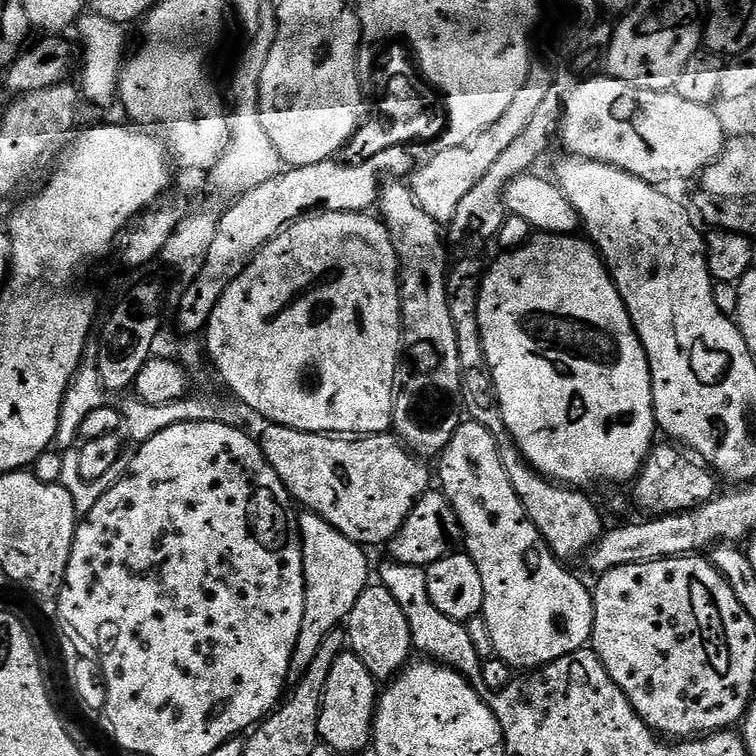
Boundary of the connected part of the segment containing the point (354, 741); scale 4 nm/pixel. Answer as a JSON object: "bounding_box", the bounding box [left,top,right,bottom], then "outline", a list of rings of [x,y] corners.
{"bounding_box":[318,650,378,754],"outline":[[[345,650],[334,662],[330,678],[326,678],[324,705],[320,711],[318,730],[320,739],[329,744],[338,754],[360,752],[372,742],[372,722],[376,719],[378,703],[378,682],[366,670],[362,658],[355,656],[351,650]]]}

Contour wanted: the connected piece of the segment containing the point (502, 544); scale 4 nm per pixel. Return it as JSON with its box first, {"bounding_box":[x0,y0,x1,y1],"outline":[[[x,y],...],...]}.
{"bounding_box":[438,419,594,670],"outline":[[[465,419],[453,434],[452,441],[440,453],[438,463],[439,487],[458,514],[466,554],[474,566],[478,566],[478,574],[482,574],[482,615],[486,626],[490,626],[490,638],[494,638],[495,655],[513,670],[535,670],[585,647],[592,639],[594,618],[589,585],[587,588],[578,577],[571,576],[540,537],[540,531],[526,514],[518,494],[514,494],[510,474],[506,474],[506,466],[502,466],[500,447],[492,431],[477,420]]]}

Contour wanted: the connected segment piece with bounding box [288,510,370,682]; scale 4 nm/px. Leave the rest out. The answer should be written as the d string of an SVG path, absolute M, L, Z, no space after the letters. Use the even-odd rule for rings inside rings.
M316 512L299 513L300 534L304 541L304 613L302 630L298 630L298 642L288 671L289 681L295 682L306 674L310 662L318 654L326 634L341 627L347 621L354 602L370 586L368 580L368 556L363 547L355 544L346 534L339 532Z

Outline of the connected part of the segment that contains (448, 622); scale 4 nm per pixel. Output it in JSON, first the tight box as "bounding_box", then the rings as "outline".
{"bounding_box":[378,558,482,681],"outline":[[[391,558],[385,560],[385,564],[380,568],[378,580],[386,590],[390,590],[390,594],[394,594],[398,606],[402,606],[402,610],[408,613],[410,634],[415,651],[424,652],[420,654],[433,661],[446,664],[449,668],[455,668],[467,680],[479,681],[482,658],[478,654],[478,650],[474,648],[474,642],[470,640],[467,627],[461,621],[446,618],[446,614],[442,614],[438,610],[438,606],[434,606],[434,602],[430,602],[430,594],[426,590],[425,569],[418,566],[406,566]]]}

